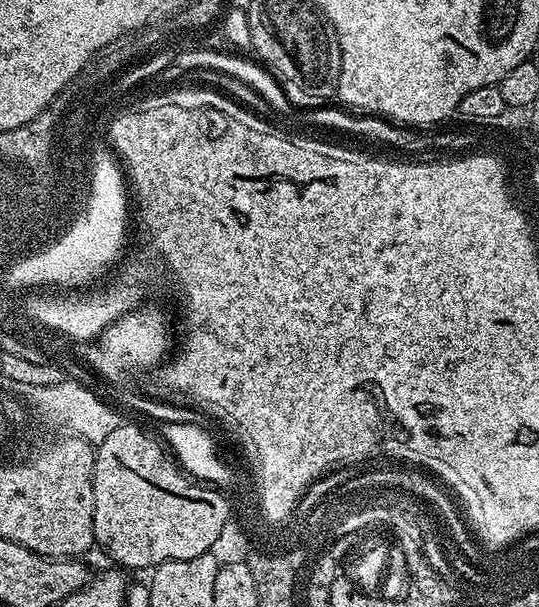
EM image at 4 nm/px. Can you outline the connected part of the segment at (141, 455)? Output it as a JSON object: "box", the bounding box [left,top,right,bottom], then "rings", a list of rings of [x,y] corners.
{"box":[94,427,232,571],"rings":[[[116,427],[112,435],[96,447],[94,455],[94,539],[97,548],[130,569],[145,571],[165,561],[196,559],[196,555],[211,552],[225,521],[232,516],[231,502],[222,498],[217,488],[187,476],[178,461],[149,435],[145,428]]]}

